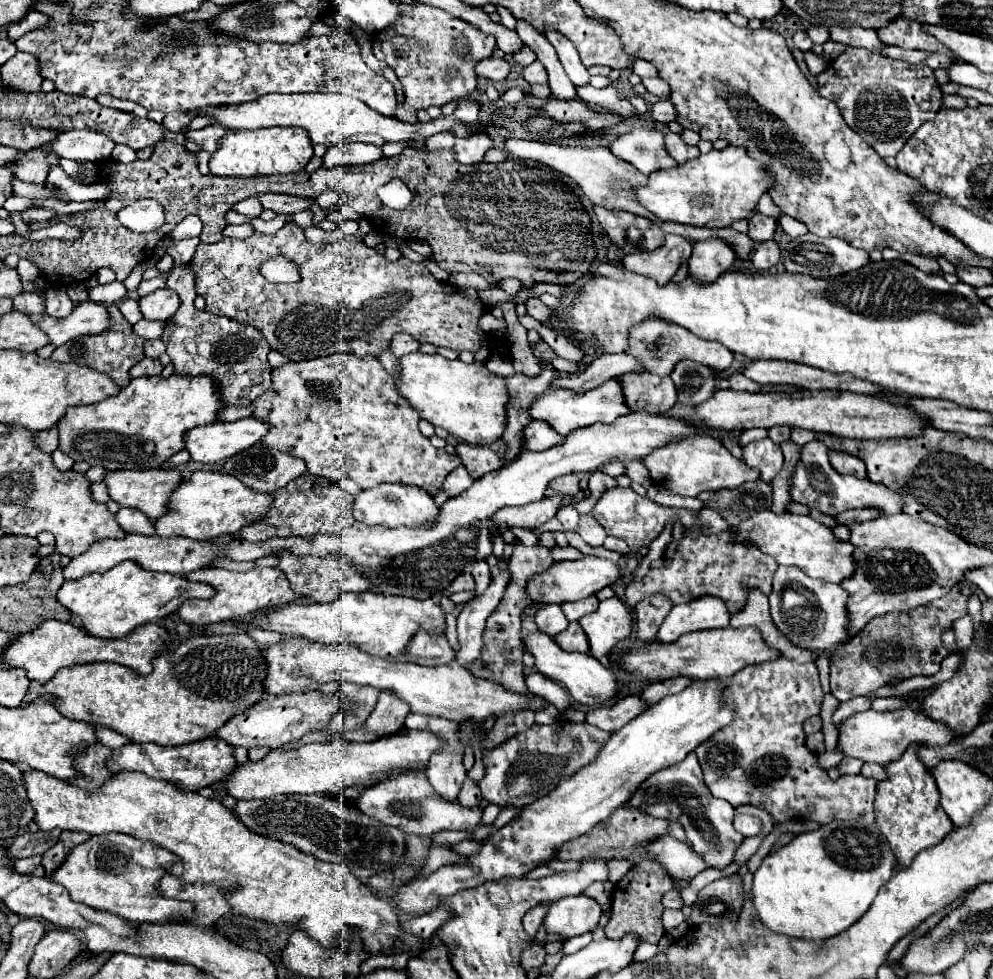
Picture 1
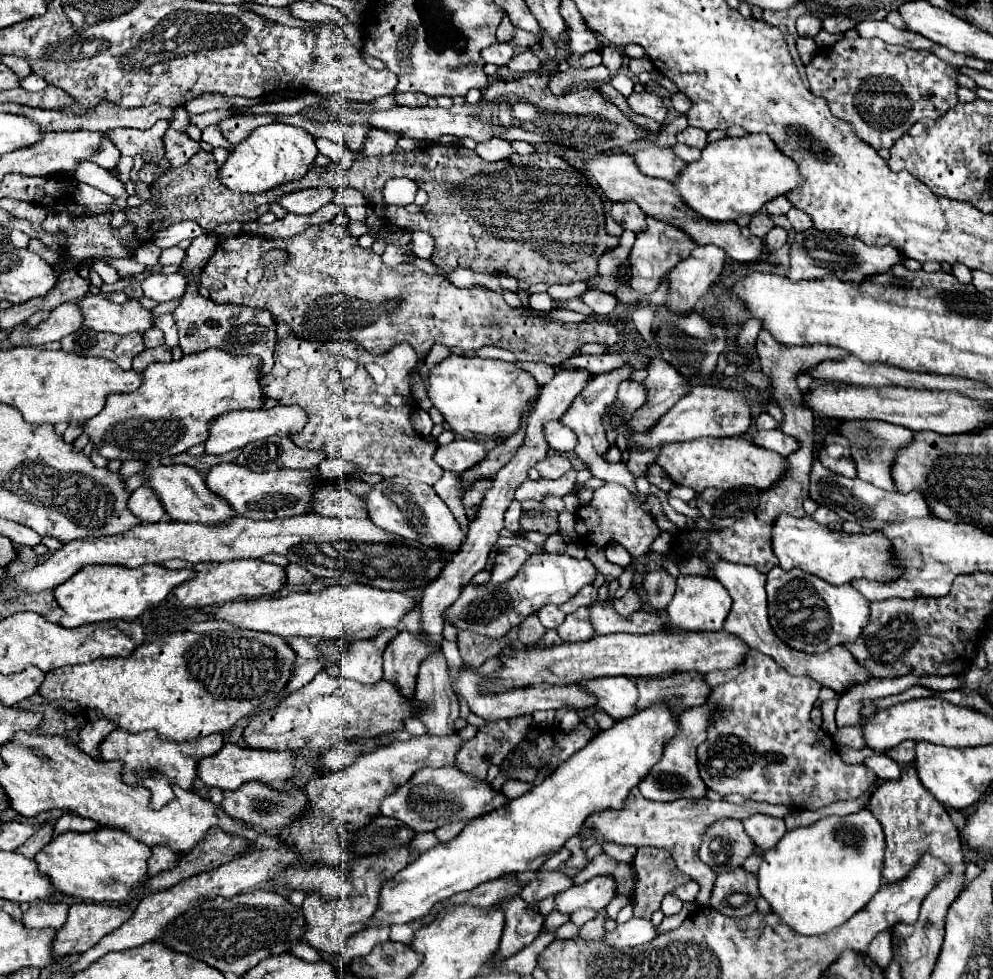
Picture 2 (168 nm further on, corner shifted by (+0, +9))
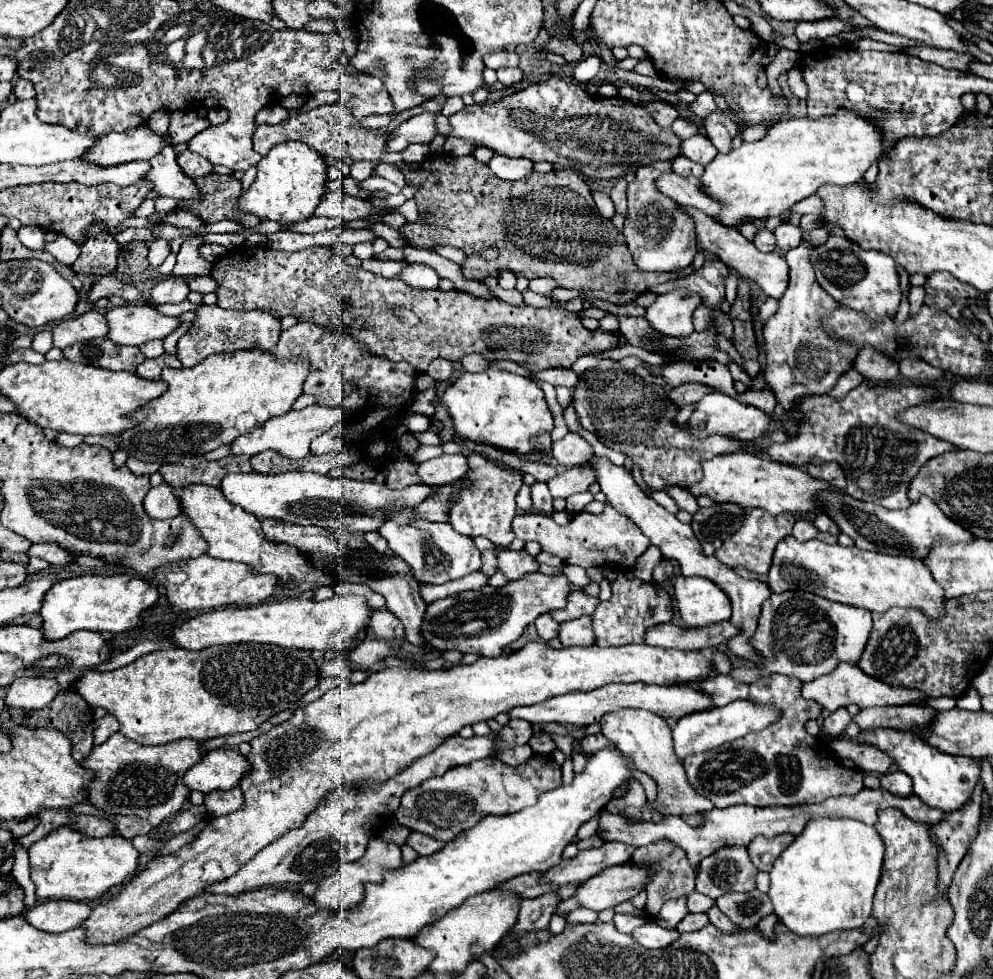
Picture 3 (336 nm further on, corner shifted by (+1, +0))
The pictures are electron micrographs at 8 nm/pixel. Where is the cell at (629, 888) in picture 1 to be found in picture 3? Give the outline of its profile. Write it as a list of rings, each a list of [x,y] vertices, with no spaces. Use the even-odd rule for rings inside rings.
[[[659,840],[659,842],[653,842],[649,846],[637,848],[635,854],[633,854],[633,862],[653,862],[653,864],[659,864],[659,868],[655,872],[655,878],[647,884],[647,890],[645,890],[647,892],[647,908],[645,908],[645,912],[649,916],[655,916],[665,900],[679,898],[679,896],[689,896],[695,890],[695,872],[691,868],[683,848],[679,848],[677,844],[673,844],[669,840]]]

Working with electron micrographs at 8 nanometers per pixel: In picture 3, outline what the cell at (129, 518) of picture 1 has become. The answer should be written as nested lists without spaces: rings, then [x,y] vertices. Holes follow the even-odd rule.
[[[169,484],[151,488],[145,496],[145,512],[151,518],[175,518],[181,514],[181,502]]]

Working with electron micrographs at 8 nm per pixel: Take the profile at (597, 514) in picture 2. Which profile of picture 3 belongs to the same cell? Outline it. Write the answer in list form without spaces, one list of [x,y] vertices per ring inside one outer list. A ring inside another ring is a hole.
[[[605,506],[601,514],[589,514],[589,512],[579,512],[575,514],[565,526],[559,526],[553,522],[551,516],[543,516],[539,512],[523,512],[513,518],[513,532],[517,538],[529,542],[535,540],[541,544],[541,548],[557,558],[563,560],[563,564],[577,564],[581,568],[619,568],[619,570],[629,570],[637,558],[651,546],[647,536],[627,520],[627,516],[615,512],[615,508]]]

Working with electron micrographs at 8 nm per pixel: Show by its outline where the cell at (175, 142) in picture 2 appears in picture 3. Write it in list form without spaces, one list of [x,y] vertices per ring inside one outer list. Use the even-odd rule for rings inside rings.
[[[185,150],[183,154],[179,154],[177,160],[189,178],[203,178],[213,172],[213,164],[207,158],[203,158],[191,150]]]

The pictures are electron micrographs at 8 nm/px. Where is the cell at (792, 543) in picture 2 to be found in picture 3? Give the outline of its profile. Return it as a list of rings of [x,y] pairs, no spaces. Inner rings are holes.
[[[793,536],[781,540],[773,554],[773,564],[767,574],[767,584],[773,592],[803,590],[823,596],[831,602],[857,606],[869,612],[887,612],[889,608],[917,608],[929,618],[941,618],[945,608],[943,588],[935,582],[929,568],[921,560],[907,556],[887,556],[879,552],[831,546],[817,538],[797,542]]]

